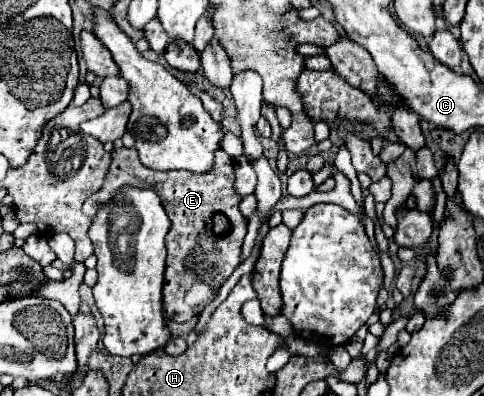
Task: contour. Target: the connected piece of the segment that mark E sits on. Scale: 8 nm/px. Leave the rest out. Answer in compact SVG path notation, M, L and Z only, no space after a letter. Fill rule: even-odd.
M119 148L113 150L113 162L109 166L107 178L103 188L85 200L83 212L87 216L95 216L101 204L107 204L115 192L123 186L135 188L149 188L161 198L163 208L171 220L171 230L167 234L167 266L165 266L165 286L163 286L163 300L165 312L175 322L187 322L203 312L203 308L215 300L223 282L231 276L231 272L241 264L241 246L247 234L247 220L239 212L241 196L235 192L235 174L233 174L235 160L219 150L215 154L215 168L207 174L191 174L189 170L175 170L175 172L155 172L147 170L135 150ZM215 214L225 214L231 222L231 234L219 238L211 234L211 218Z

